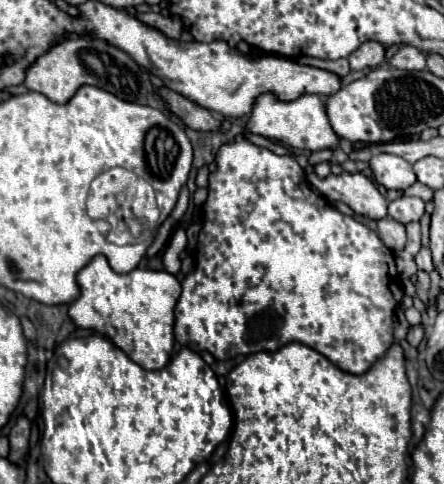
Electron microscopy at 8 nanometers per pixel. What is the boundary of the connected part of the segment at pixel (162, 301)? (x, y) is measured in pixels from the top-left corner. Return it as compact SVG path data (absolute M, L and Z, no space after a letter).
M99 254L79 272L77 282L81 286L81 298L77 298L69 306L69 316L79 328L95 328L107 334L131 360L135 360L145 370L159 370L169 362L175 348L173 310L181 292L181 284L173 274L165 270L141 270L141 268L135 268L133 272L127 272L127 274L119 274L109 266L107 258Z

